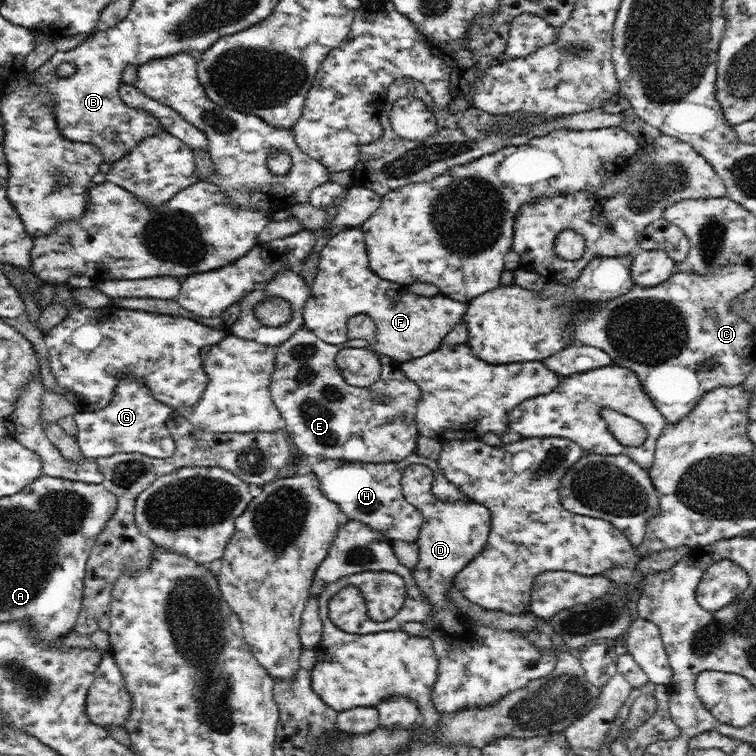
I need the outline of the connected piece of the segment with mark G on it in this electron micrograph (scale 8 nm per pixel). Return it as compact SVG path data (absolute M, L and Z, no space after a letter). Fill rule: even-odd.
M126 373L118 381L113 397L105 409L94 412L77 411L74 414L78 432L78 434L75 435L75 439L79 444L79 449L82 451L83 456L88 459L108 457L118 452L138 452L152 458L168 458L174 454L175 442L166 428L166 420L173 414L172 407L154 398L154 395L152 395L150 389L148 389L148 385L146 385L142 379L136 380L136 375Z

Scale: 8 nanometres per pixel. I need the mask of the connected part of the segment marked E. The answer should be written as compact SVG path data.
M306 325L302 328L298 328L284 344L278 346L276 356L274 358L274 372L270 376L270 392L271 398L274 404L281 412L281 418L283 428L287 435L293 440L301 453L306 456L312 456L312 458L318 458L318 460L344 460L344 462L372 462L372 463L384 463L384 462L398 462L404 460L410 454L416 452L416 443L420 437L420 432L415 421L416 407L421 397L421 390L419 386L412 380L410 380L401 370L401 363L394 362L389 356L380 356L380 378L378 382L370 384L368 387L360 388L350 386L344 377L340 374L340 369L336 365L335 358L340 350L343 348L357 347L364 348L369 347L370 344L363 338L354 338L354 340L348 339L342 344L330 344L320 340Z

